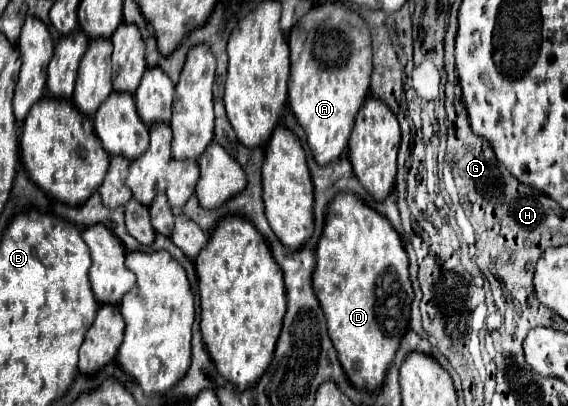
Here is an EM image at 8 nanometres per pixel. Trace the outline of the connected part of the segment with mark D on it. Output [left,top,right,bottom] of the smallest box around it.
[312,192,414,390]

